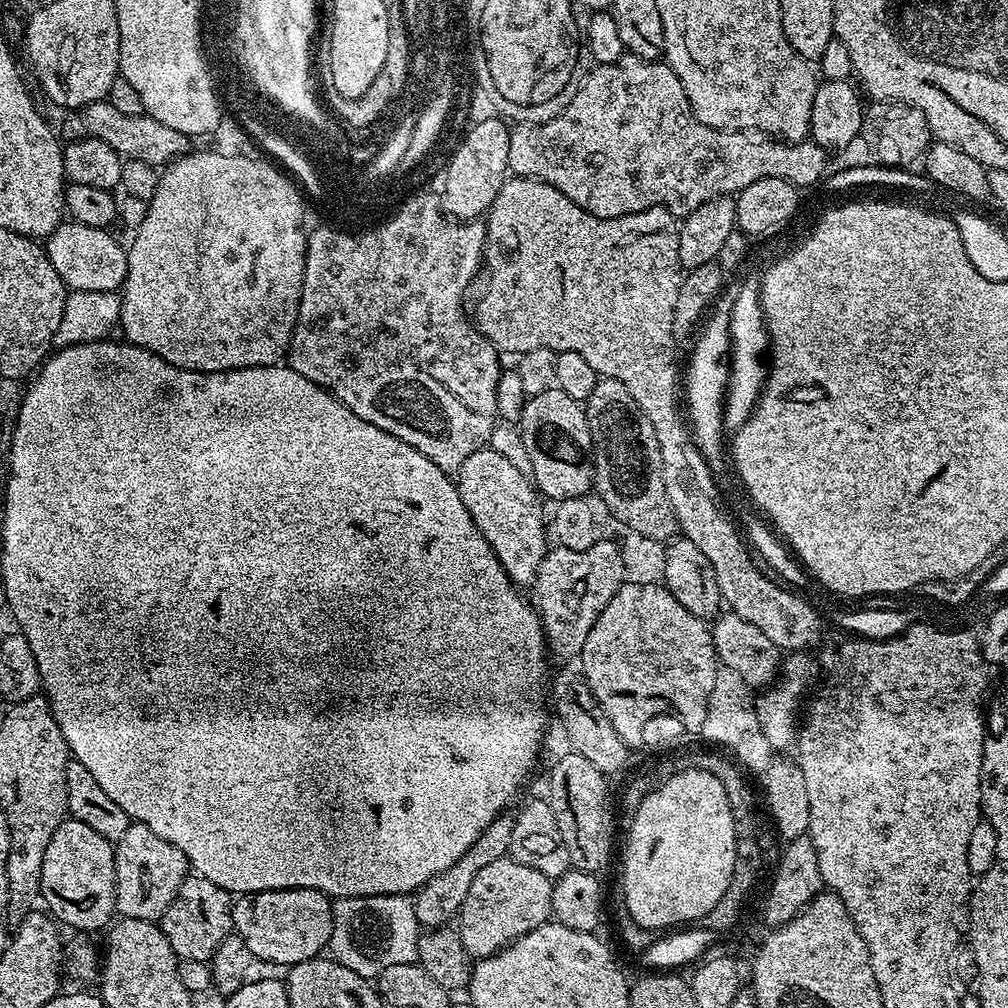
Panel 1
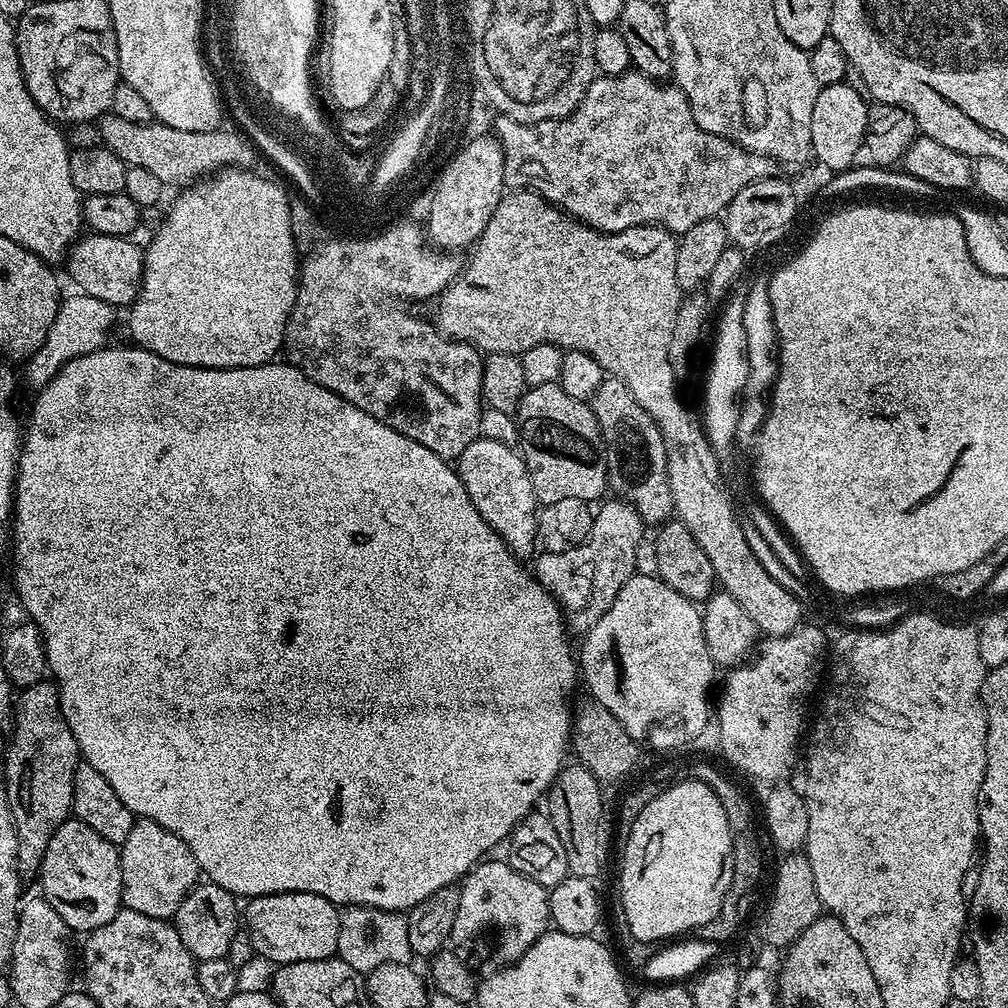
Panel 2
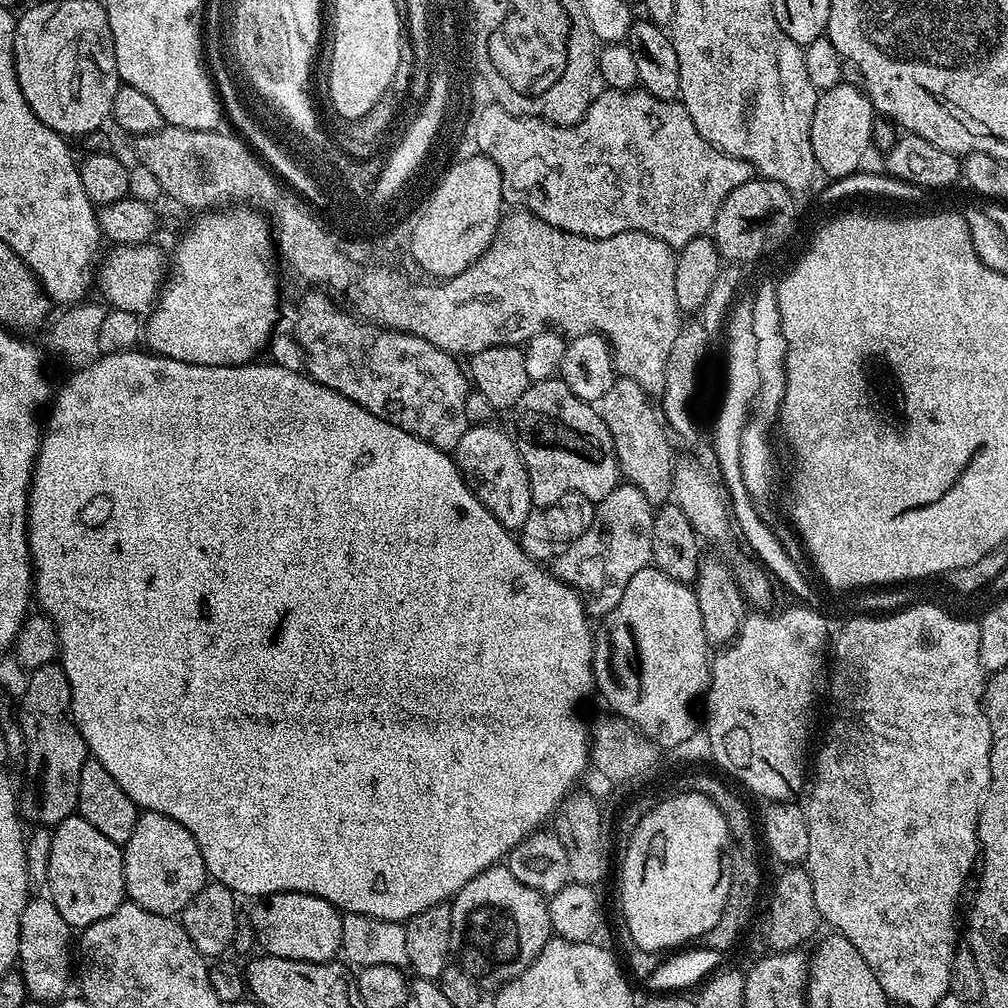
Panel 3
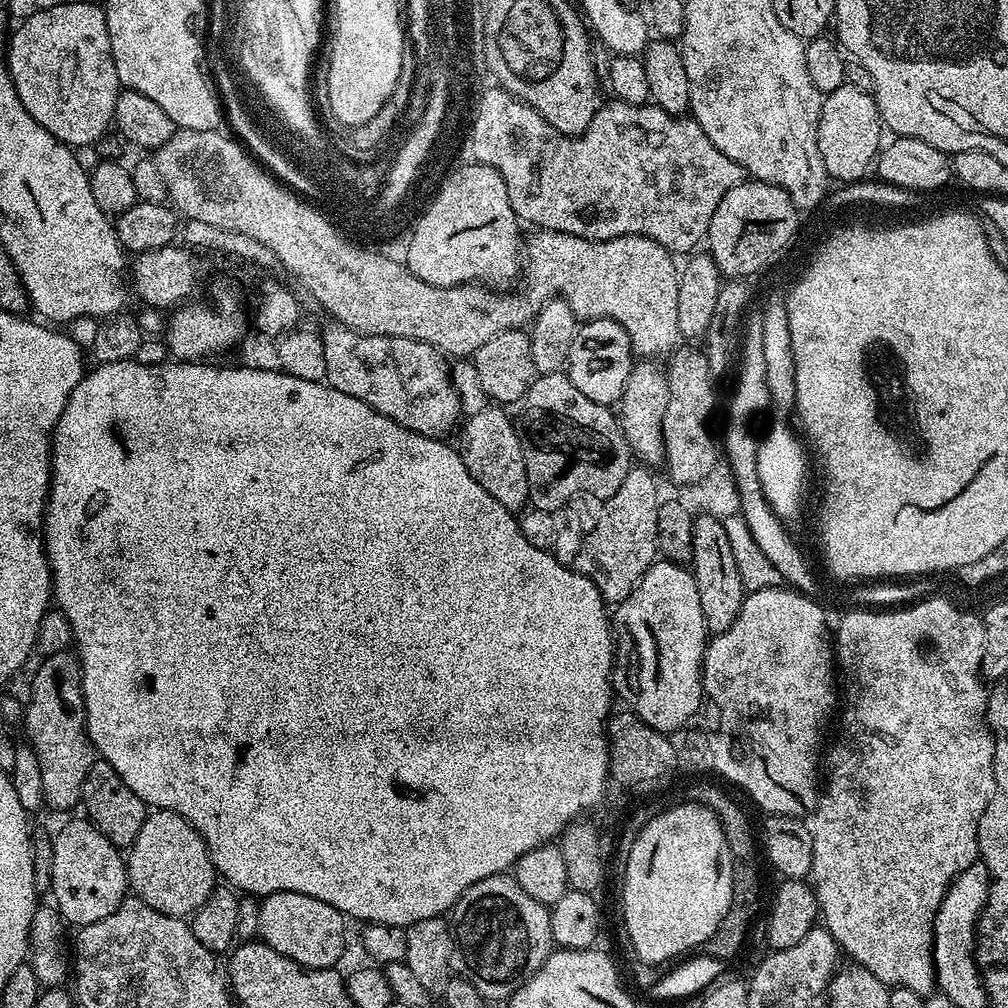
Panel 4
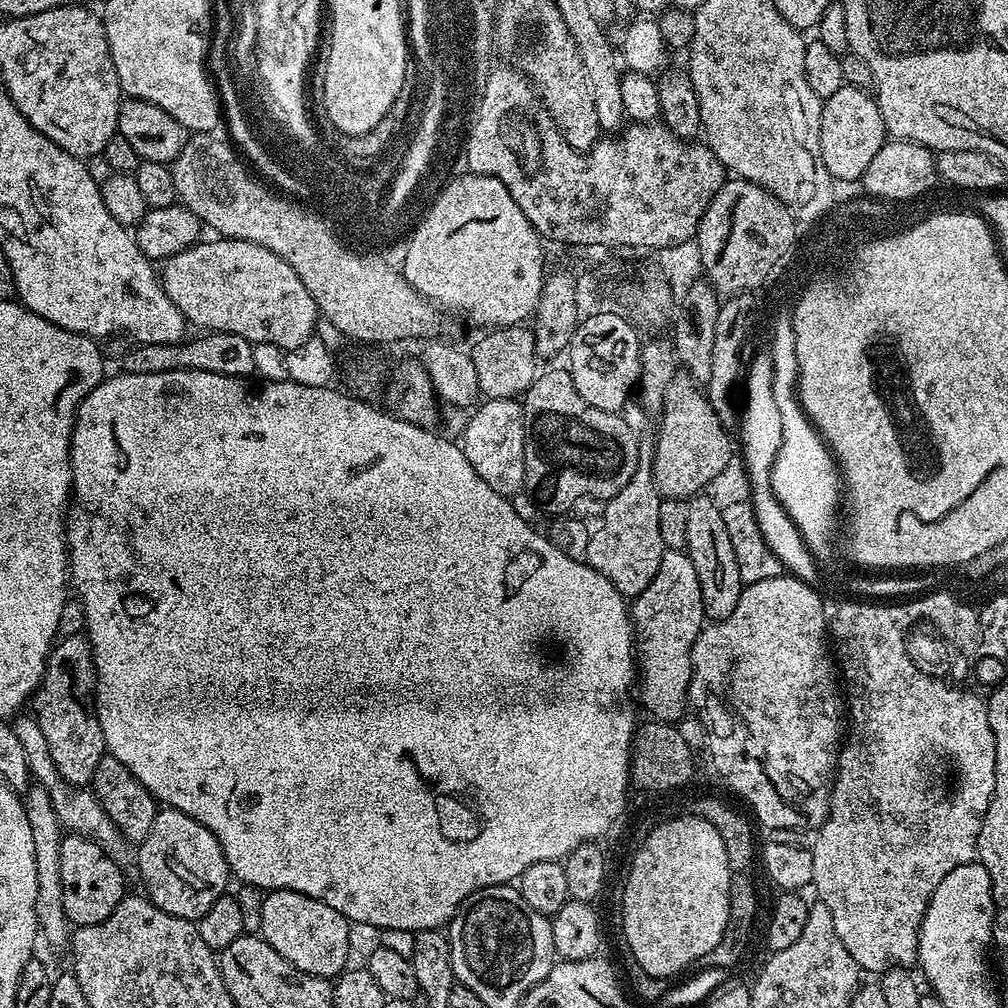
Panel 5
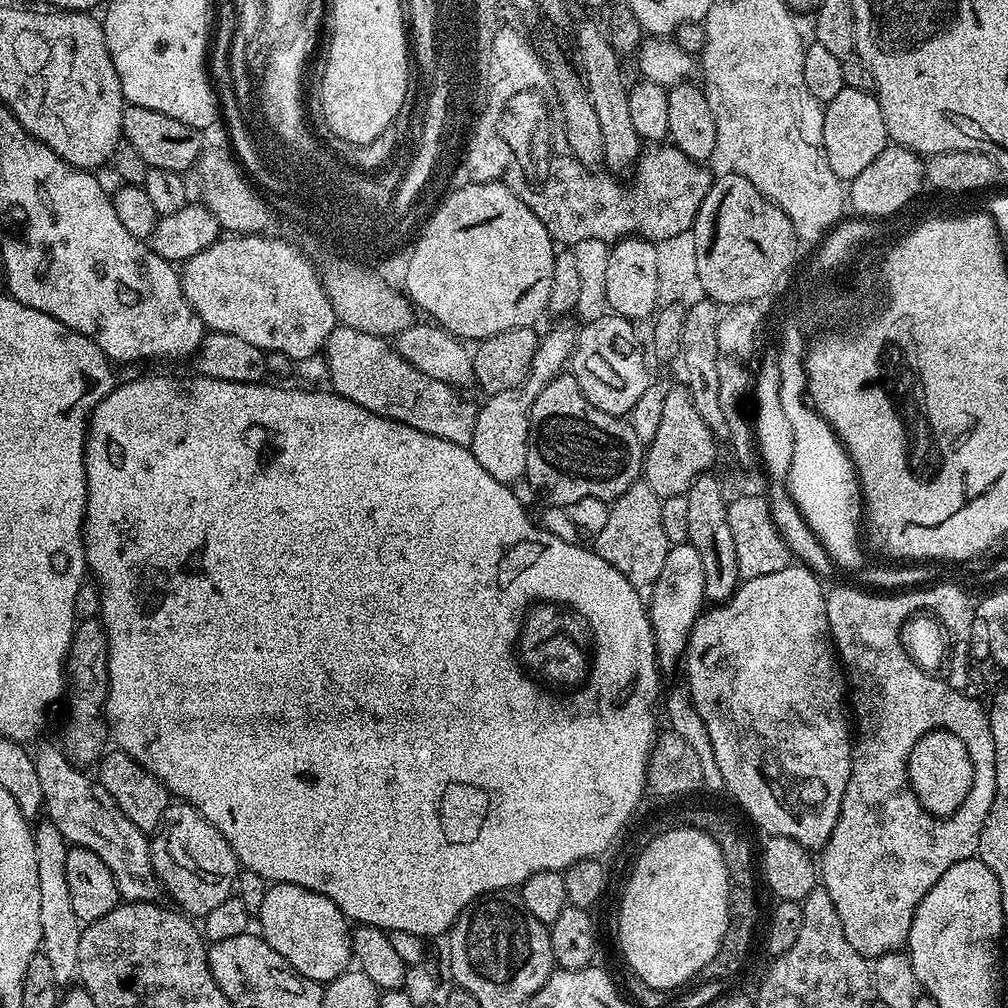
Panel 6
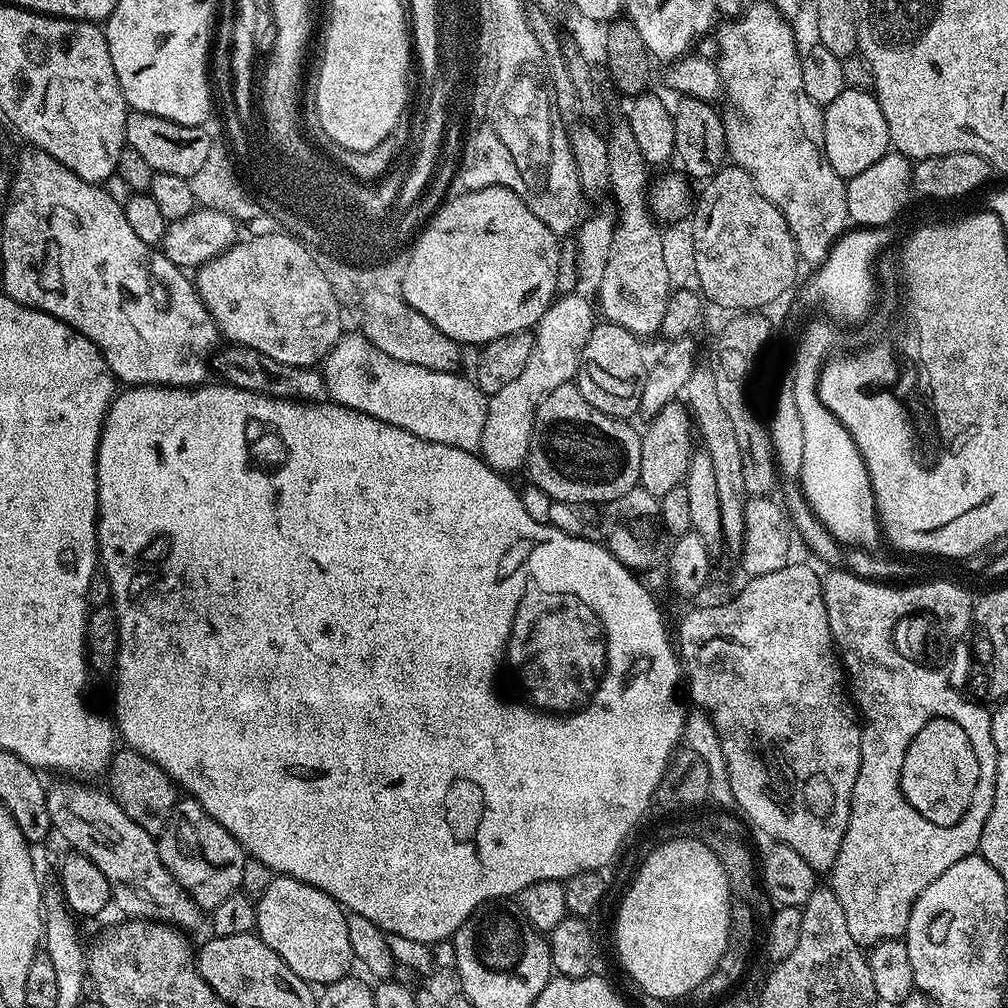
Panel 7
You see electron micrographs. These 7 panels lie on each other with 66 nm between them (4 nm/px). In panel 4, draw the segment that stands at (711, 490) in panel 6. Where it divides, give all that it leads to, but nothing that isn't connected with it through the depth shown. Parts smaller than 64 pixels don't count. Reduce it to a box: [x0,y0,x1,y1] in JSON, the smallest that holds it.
[690,514,746,633]

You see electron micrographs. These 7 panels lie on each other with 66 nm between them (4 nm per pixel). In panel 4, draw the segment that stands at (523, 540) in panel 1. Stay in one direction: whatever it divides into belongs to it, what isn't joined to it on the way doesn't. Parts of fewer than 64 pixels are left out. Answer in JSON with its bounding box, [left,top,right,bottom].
[458,406,529,510]

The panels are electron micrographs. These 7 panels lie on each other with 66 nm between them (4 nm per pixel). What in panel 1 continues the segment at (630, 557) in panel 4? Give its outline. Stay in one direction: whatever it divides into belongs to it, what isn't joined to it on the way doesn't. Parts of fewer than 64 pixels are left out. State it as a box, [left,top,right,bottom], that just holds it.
[530,539,625,661]

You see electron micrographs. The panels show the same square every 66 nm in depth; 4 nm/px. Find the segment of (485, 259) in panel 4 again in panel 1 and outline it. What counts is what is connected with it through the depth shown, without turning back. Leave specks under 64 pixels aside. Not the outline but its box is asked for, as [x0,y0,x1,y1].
[439,119,510,222]

